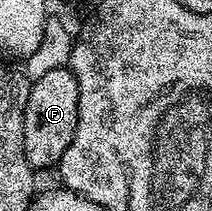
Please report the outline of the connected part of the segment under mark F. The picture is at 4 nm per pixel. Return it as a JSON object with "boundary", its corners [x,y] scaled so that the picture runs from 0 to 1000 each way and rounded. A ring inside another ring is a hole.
{"boundary":[[[316,313],[250,322],[250,341],[212,341],[212,360],[146,389],[137,474],[118,493],[108,583],[118,588],[118,758],[137,758],[151,806],[198,815],[274,791],[288,739],[307,739],[307,701],[344,682],[344,626],[363,626],[363,379],[354,351]]]}

